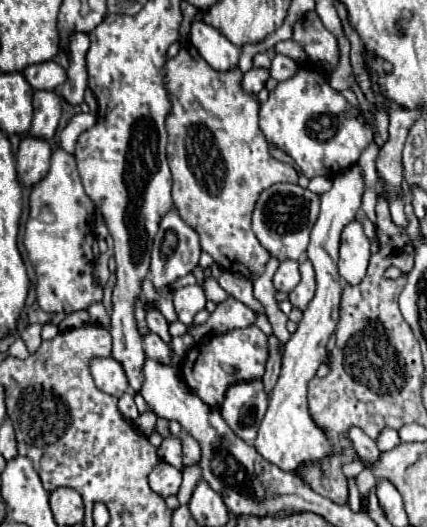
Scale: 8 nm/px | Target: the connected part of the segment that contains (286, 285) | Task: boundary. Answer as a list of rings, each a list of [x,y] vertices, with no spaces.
[[[287,259],[279,265],[275,277],[273,277],[273,285],[277,291],[285,291],[285,293],[291,293],[293,287],[299,283],[301,275],[299,275],[299,261],[293,261],[293,259]]]

